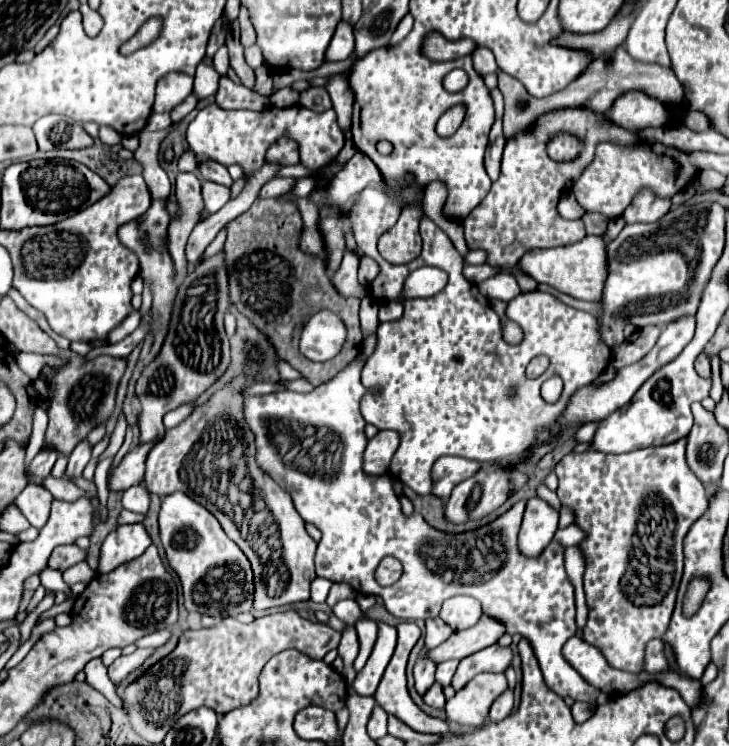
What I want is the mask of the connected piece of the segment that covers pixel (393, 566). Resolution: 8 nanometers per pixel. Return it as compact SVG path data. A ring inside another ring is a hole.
M384 558L376 568L376 582L380 586L392 586L402 574L402 564L396 558Z

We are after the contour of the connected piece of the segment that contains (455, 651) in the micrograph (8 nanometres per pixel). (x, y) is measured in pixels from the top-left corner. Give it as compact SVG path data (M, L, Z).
M484 614L476 626L462 630L462 632L454 632L446 642L442 642L434 650L430 650L428 658L434 660L436 664L440 664L444 660L452 660L452 658L462 660L486 646L496 644L504 632L506 632L506 628L502 628L502 624L498 624L498 620Z

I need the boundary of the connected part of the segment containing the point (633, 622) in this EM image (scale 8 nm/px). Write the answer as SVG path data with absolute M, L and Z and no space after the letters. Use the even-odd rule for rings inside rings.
M686 438L676 440L674 444L640 448L626 454L604 454L596 450L568 454L556 468L556 476L560 480L558 498L562 506L576 512L576 524L588 534L588 538L580 544L586 556L584 592L588 604L588 622L582 628L582 640L596 646L616 670L634 674L642 672L646 642L662 638L666 632L674 610L672 594L682 578L682 540L694 520L706 512L706 490L694 472L690 472L684 452Z

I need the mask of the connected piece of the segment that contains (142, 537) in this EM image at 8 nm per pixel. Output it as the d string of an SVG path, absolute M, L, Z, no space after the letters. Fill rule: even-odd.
M144 524L120 526L118 530L110 532L102 544L98 574L110 572L112 568L118 568L120 564L142 556L142 552L146 552L146 548L150 544L152 544L152 540L150 540Z

